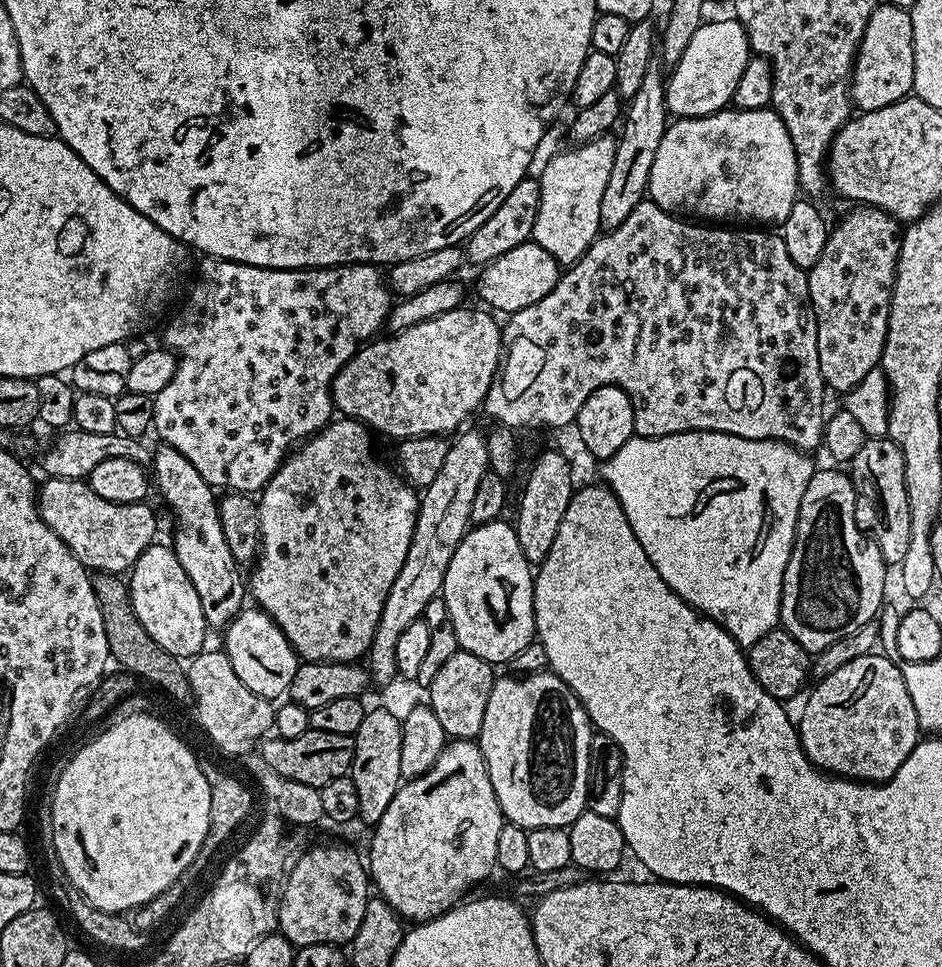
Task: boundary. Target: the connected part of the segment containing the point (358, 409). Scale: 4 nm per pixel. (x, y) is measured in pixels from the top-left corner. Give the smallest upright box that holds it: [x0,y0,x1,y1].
[332,306,502,441]

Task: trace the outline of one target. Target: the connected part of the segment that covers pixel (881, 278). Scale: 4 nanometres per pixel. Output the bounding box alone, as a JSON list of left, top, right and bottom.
[807,206,902,394]

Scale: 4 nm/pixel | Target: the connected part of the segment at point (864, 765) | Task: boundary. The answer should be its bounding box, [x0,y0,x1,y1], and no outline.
[798,652,922,782]

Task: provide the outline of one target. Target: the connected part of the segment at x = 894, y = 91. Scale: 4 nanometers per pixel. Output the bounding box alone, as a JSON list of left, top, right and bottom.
[852,2,913,112]

